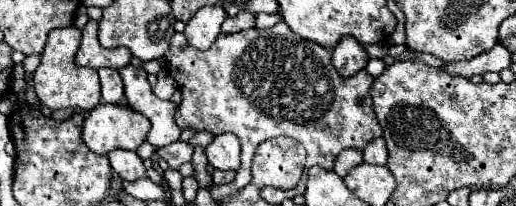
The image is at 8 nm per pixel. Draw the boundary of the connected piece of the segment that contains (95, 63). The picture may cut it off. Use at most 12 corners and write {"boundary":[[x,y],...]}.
{"boundary":[[97,21],[83,27],[77,65],[121,69],[131,53],[125,47],[101,47]]}

